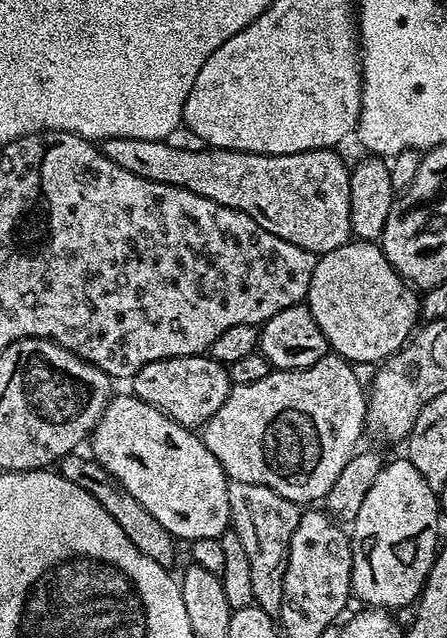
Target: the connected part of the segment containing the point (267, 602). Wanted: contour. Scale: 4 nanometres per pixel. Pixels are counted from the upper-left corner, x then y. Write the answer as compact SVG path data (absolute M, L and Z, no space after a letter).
M229 481L228 495L232 513L231 529L238 532L238 540L242 540L242 548L246 548L246 560L250 560L254 603L261 606L267 614L279 615L282 604L282 580L288 563L288 541L294 536L294 528L298 528L301 507L286 500L286 496L278 496L278 492L262 484Z

